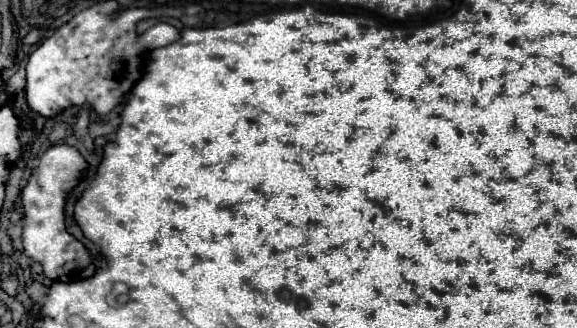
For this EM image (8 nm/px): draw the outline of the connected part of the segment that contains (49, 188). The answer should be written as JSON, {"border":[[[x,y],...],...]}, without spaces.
{"border":[[[52,145],[40,157],[38,167],[32,169],[32,175],[22,189],[22,245],[24,253],[42,265],[44,275],[52,281],[80,281],[92,277],[96,267],[86,251],[86,247],[76,241],[64,227],[64,201],[68,191],[78,183],[78,179],[86,173],[86,161],[78,153],[76,147],[70,145]]]}

